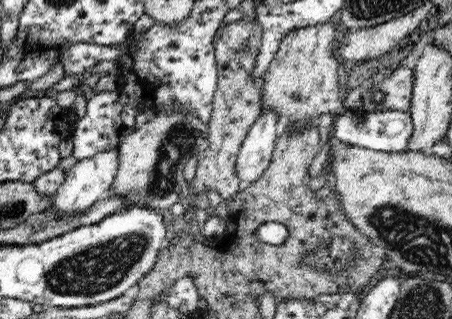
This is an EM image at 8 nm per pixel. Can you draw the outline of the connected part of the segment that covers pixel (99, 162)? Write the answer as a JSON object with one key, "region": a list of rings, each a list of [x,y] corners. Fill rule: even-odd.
{"region":[[[109,148],[104,152],[96,153],[92,158],[75,163],[68,172],[65,172],[65,178],[51,198],[50,206],[46,211],[52,213],[59,222],[74,220],[86,214],[85,212],[95,202],[109,196],[114,176],[116,176],[116,158],[118,158],[118,149]]]}

